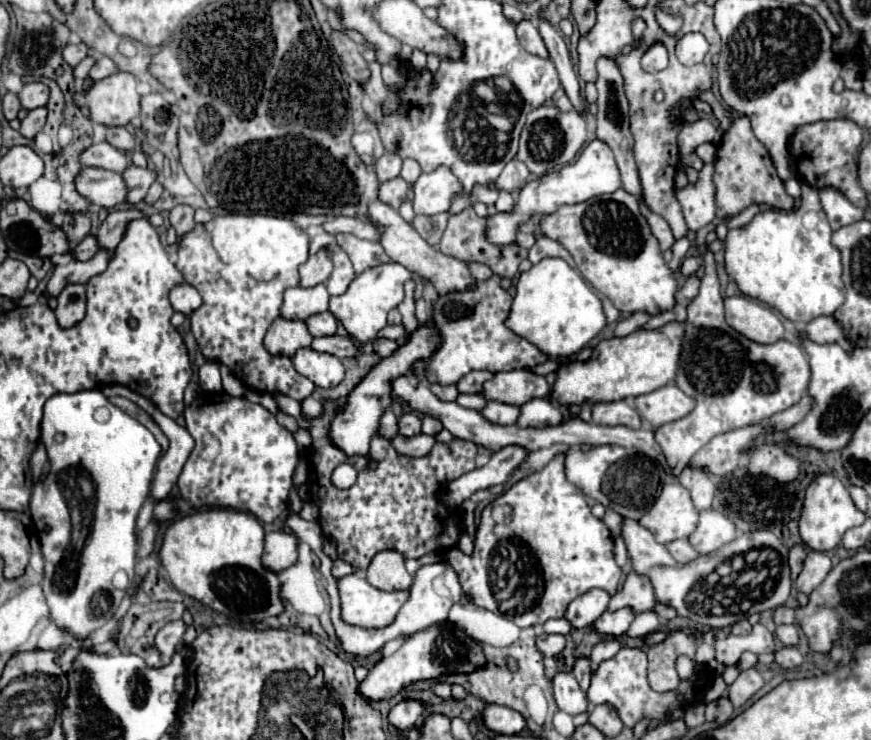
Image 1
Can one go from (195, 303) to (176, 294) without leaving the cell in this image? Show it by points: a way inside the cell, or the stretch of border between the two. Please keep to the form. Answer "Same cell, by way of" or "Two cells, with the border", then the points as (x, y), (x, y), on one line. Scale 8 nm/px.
Same cell, by way of (183, 289)

